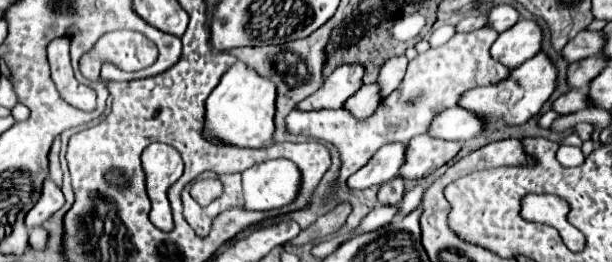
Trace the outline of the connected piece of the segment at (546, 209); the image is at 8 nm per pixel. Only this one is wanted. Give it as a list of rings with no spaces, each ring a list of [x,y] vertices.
[[[525,195],[521,199],[521,217],[555,227],[557,231],[575,231],[567,221],[567,207],[569,203],[559,195]]]

